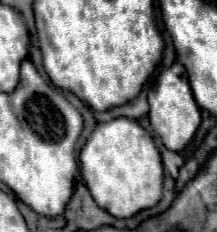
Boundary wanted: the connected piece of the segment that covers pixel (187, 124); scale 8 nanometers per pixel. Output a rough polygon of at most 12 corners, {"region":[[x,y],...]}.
{"region":[[173,63],[149,91],[149,119],[169,151],[201,125],[189,75]]}

